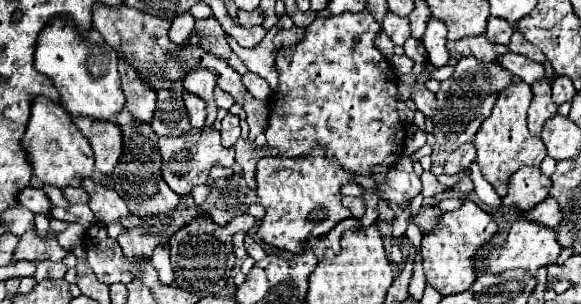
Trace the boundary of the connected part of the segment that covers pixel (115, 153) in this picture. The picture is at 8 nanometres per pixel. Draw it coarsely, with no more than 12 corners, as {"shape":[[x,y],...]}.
{"shape":[[113,120],[73,122],[91,142],[95,168],[111,172],[123,138]]}

